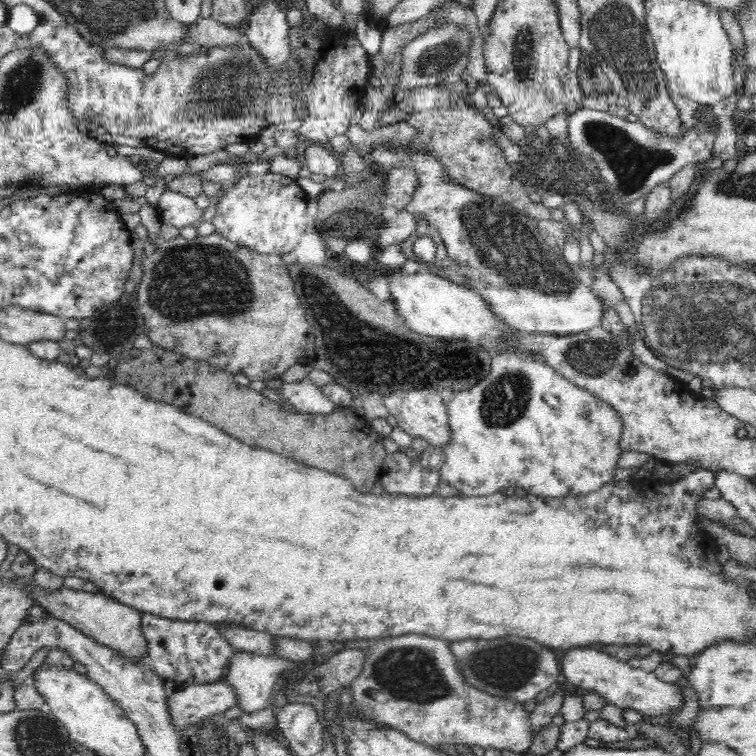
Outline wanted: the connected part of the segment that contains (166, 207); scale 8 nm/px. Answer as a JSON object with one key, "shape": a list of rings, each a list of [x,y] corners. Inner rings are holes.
{"shape":[[[170,189],[164,191],[156,207],[160,223],[172,224],[179,229],[196,224],[196,220],[201,220],[203,215],[195,199]]]}

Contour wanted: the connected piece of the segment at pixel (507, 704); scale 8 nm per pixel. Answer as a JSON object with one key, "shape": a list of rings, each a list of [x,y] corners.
{"shape":[[[418,634],[375,639],[364,650],[362,668],[349,684],[353,700],[347,716],[384,731],[400,731],[408,739],[433,749],[464,744],[524,755],[533,741],[531,712],[518,700],[496,696],[474,686],[460,672],[460,665],[448,640]]]}

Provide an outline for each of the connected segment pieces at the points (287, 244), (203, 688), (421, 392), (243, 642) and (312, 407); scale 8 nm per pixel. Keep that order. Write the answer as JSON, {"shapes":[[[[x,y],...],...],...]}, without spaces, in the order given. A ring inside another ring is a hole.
{"shapes":[[[[240,171],[236,184],[230,184],[218,198],[216,202],[216,212],[211,223],[215,232],[226,240],[238,243],[248,250],[252,250],[261,255],[282,255],[292,252],[296,248],[303,234],[315,230],[315,219],[308,214],[308,195],[296,182],[297,179],[278,174],[278,172],[268,172],[262,176],[250,176],[247,172]]],[[[224,678],[212,683],[190,685],[169,695],[174,724],[180,731],[188,724],[223,715],[226,710],[239,706],[241,696]]],[[[432,388],[383,391],[383,404],[398,422],[398,427],[412,437],[422,437],[434,447],[443,448],[449,442],[448,415],[442,396]]],[[[214,622],[212,625],[220,638],[230,644],[233,650],[272,655],[273,638],[266,631],[250,628],[246,624],[232,624],[231,622]]],[[[309,374],[297,382],[284,383],[281,391],[297,412],[328,414],[336,410],[334,402],[310,380]]]]}

